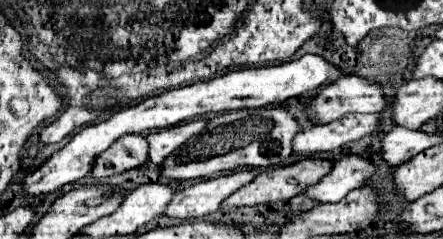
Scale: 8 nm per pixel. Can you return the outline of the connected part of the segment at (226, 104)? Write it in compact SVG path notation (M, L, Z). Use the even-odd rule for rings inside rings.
M304 54L298 60L284 62L278 66L266 66L266 68L246 68L238 72L228 72L224 76L216 76L206 82L198 82L186 88L176 88L162 92L160 96L146 98L134 106L118 110L114 116L110 116L106 122L82 128L62 150L58 150L52 158L48 158L42 166L38 166L32 174L24 178L24 188L20 196L44 196L50 192L56 192L58 188L72 184L80 178L84 178L96 154L106 150L116 138L124 134L140 134L144 130L154 128L170 128L176 126L192 116L202 116L206 112L228 112L228 110L242 110L242 108L262 108L274 102L284 102L292 96L300 96L306 92L312 92L320 88L328 80L340 78L340 70L328 64L324 58L314 54Z

